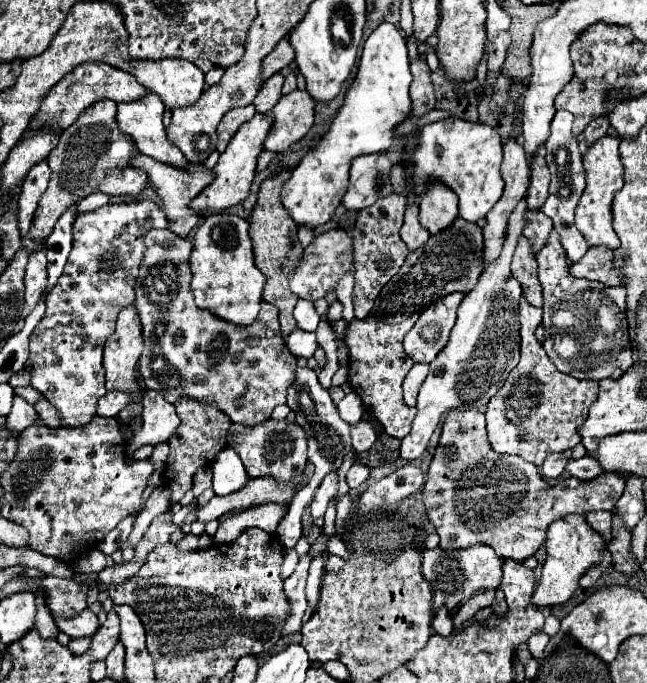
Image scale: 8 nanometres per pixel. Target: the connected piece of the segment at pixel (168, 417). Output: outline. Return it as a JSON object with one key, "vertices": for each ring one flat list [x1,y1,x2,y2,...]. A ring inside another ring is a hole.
{"vertices":[[147,390,143,394,143,428,131,436,127,442,127,456,133,456,133,452,145,444,161,444,167,442,169,436,179,426,179,416,175,412,175,406,169,404,161,392]]}

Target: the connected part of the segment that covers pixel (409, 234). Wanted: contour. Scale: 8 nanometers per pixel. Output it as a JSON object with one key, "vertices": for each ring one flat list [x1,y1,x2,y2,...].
{"vertices":[[411,202,405,210,405,222,401,228,401,240,407,244,407,248,413,252,417,248,421,248,421,244,425,244,425,240,429,240,429,232,419,224,419,206,415,202]]}

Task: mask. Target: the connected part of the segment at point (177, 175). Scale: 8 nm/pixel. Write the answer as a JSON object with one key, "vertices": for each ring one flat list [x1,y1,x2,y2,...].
{"vertices":[[137,156,133,160,133,164,137,168,141,168,147,176,149,176,149,182,157,188,157,194,161,198,161,206,169,218,169,230,173,230,175,234,187,238,191,234,191,230,199,224,201,216,197,212,193,212,187,204,213,180,213,174,211,170,197,170,197,172,185,172,181,168,175,168,175,166,169,166,169,164,163,164,163,162,157,162,149,156]]}

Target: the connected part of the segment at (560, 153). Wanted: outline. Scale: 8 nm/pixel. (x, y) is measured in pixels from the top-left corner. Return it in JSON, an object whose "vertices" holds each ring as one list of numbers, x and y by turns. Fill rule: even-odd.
{"vertices":[[557,110,553,122,551,122,551,136,545,142,547,146,547,166,551,172,551,188,549,188,549,198,545,200,545,204,541,206,541,212,545,212,551,220,553,226,557,228,559,236,561,236,561,244,569,256,571,262,579,262,585,252,589,250,589,244,585,242,583,234,575,228,573,222,573,214,575,214,575,206,583,194,585,188,585,168,583,168,583,158,579,154,579,144,577,138,571,132,573,126,573,116,571,112,565,110]]}

